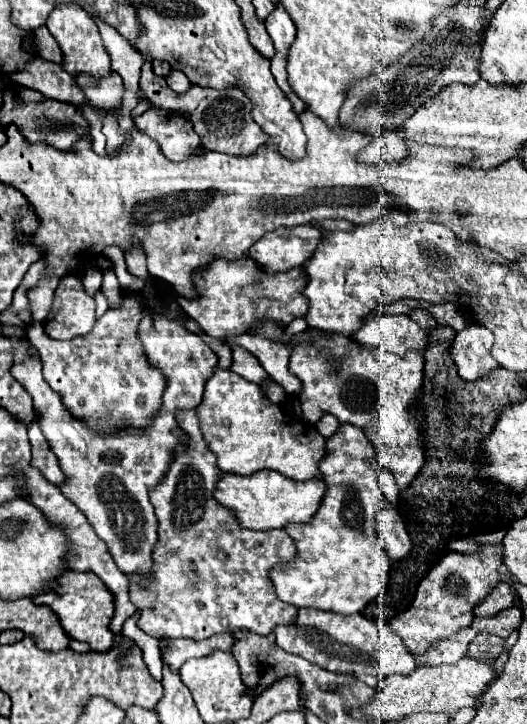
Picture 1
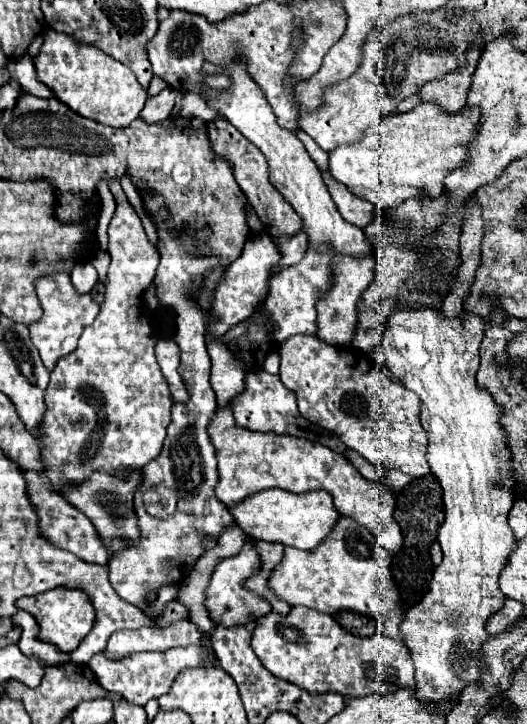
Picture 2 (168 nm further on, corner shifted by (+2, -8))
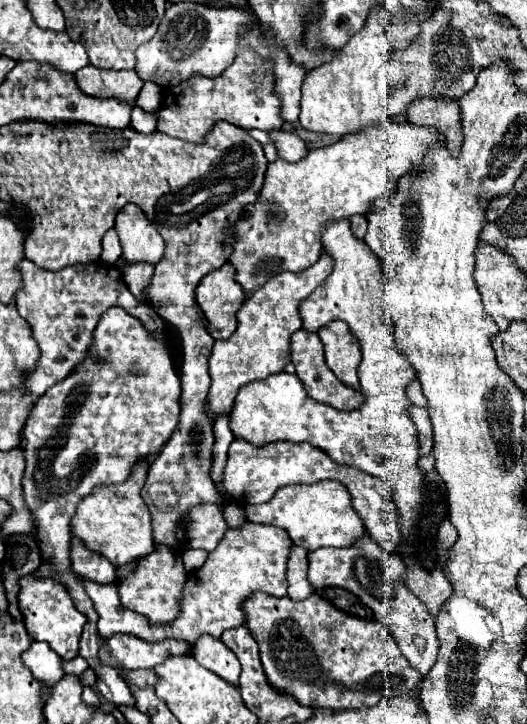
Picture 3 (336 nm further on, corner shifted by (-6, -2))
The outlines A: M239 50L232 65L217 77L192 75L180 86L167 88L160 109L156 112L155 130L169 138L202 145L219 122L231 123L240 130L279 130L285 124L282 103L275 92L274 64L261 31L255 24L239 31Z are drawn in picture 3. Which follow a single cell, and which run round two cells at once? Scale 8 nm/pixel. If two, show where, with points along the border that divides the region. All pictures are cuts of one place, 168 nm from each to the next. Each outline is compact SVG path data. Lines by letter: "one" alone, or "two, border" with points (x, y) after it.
A: one

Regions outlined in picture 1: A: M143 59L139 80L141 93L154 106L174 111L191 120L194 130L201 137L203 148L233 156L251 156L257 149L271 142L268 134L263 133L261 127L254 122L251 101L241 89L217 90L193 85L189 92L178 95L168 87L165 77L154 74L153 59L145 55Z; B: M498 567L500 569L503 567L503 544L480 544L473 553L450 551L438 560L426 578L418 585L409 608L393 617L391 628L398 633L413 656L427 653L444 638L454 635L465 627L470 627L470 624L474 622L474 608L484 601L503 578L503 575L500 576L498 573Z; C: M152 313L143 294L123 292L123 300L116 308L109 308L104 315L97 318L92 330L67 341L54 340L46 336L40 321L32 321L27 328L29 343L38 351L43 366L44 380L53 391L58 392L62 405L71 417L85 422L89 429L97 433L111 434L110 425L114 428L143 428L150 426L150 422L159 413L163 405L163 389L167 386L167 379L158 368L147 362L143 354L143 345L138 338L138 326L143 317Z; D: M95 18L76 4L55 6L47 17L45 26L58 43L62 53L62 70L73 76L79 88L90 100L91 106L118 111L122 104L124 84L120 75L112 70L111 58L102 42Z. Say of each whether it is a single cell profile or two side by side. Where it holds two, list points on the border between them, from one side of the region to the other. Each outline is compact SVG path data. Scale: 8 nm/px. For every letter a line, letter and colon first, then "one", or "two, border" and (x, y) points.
A: one
B: one
C: one
D: two, border (112, 72), (101, 78), (85, 73), (79, 73), (73, 77)

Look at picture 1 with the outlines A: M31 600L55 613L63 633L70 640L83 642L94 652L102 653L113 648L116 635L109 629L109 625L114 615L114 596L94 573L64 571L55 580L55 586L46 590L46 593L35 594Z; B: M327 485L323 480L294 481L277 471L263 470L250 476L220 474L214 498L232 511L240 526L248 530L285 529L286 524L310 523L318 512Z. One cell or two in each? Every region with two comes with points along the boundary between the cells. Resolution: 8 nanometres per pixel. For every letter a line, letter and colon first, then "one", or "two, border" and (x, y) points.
A: one
B: one

